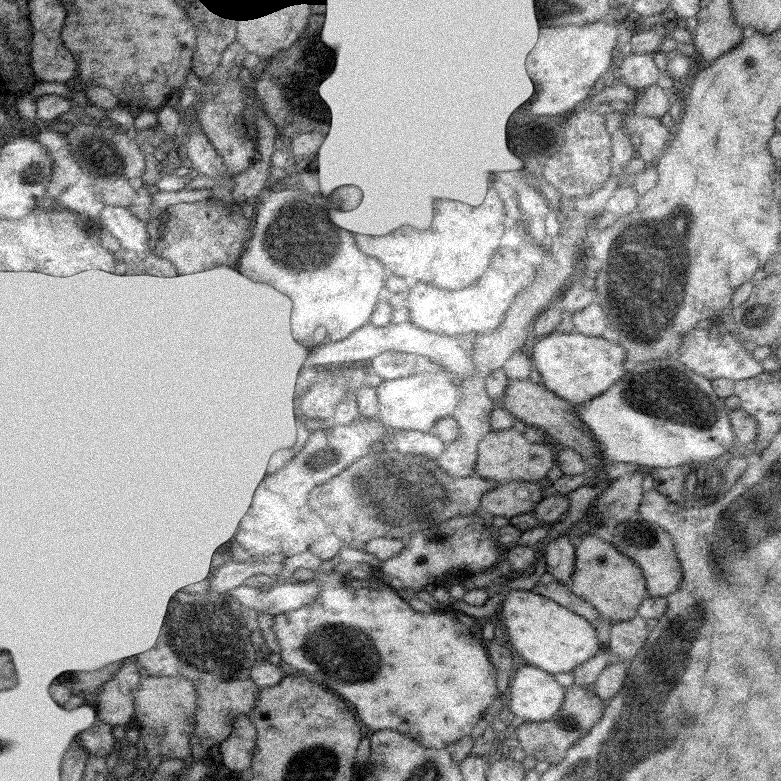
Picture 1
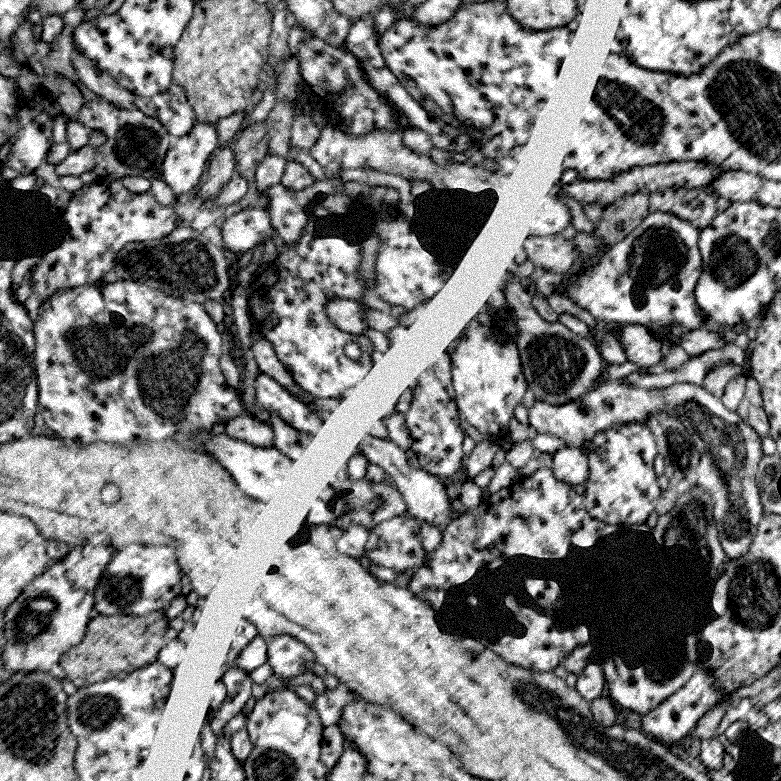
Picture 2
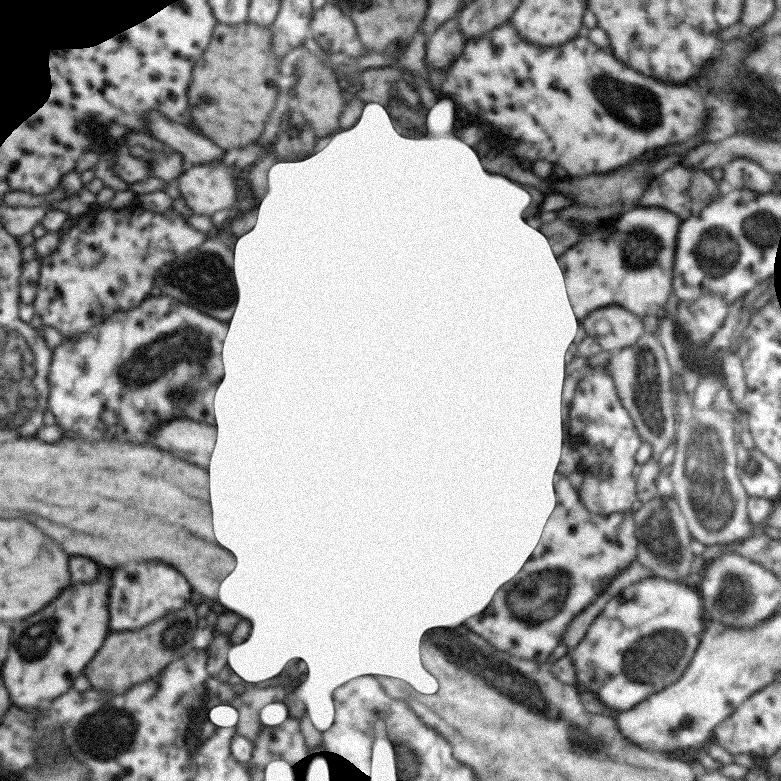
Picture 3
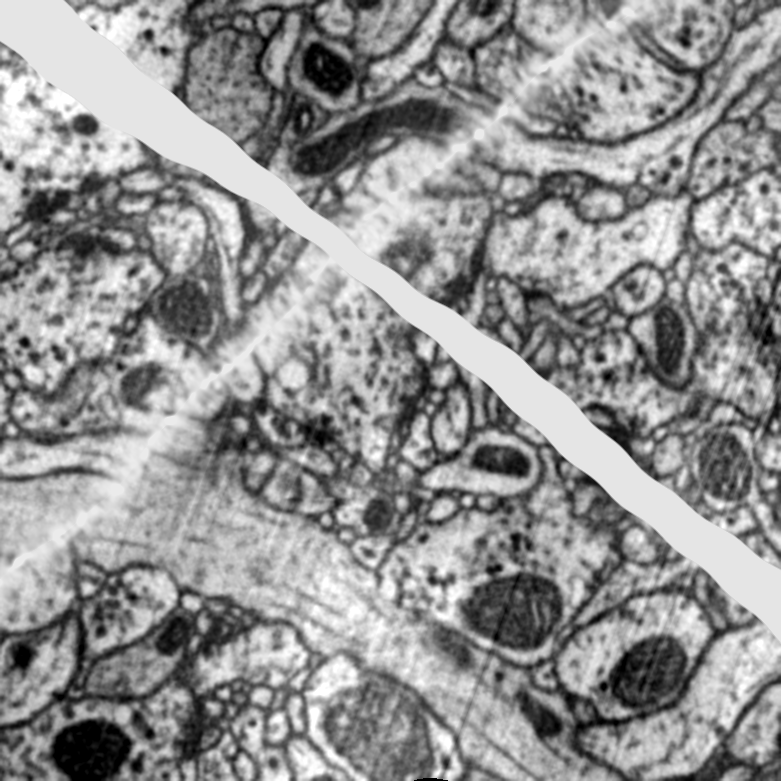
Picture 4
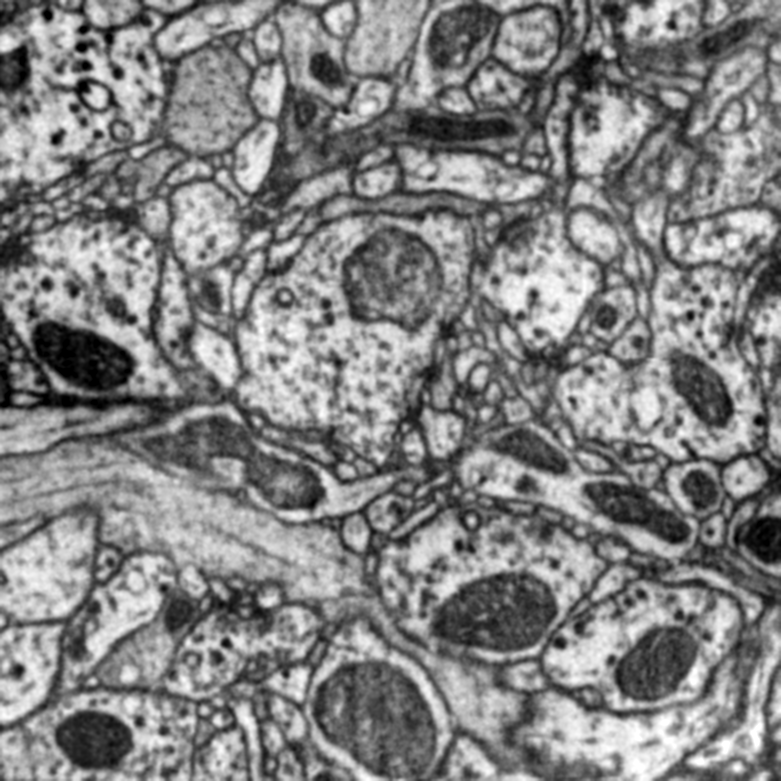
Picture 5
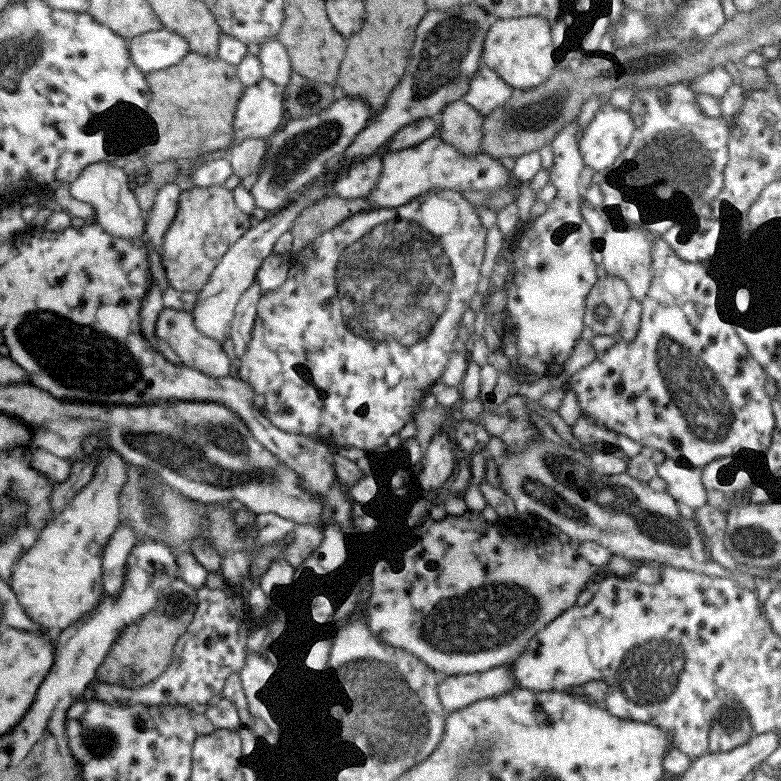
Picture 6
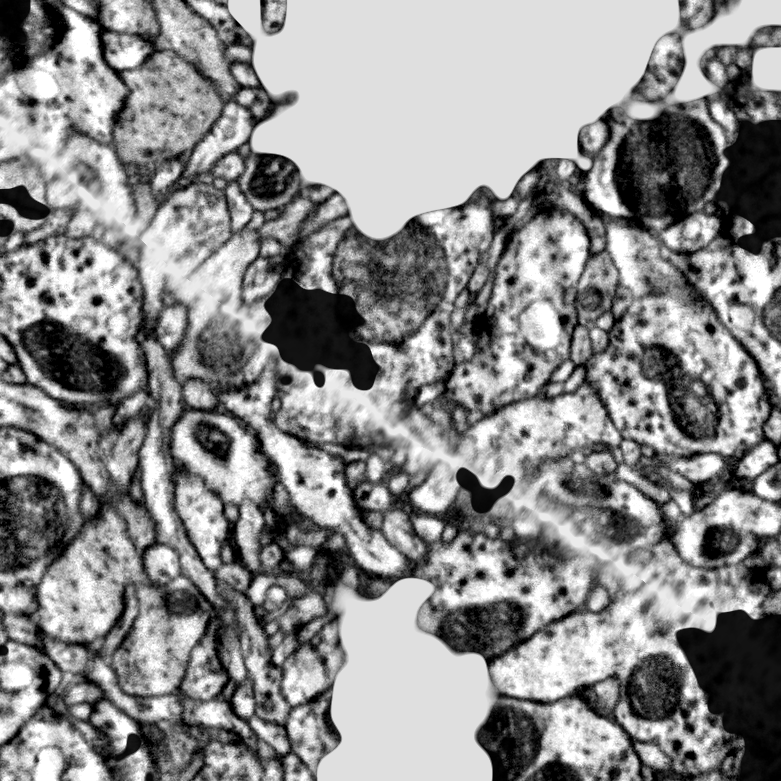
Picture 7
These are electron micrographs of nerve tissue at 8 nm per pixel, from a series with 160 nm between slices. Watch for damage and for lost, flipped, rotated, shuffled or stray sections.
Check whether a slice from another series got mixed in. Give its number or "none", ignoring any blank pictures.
1

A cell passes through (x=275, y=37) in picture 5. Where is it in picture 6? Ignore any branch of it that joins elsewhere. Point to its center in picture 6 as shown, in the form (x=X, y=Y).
(x=275, y=58)

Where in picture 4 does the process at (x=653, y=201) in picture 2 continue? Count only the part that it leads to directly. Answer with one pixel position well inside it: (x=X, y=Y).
(x=728, y=155)

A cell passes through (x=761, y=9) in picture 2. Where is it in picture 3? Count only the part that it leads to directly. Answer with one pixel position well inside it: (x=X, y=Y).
(x=728, y=7)

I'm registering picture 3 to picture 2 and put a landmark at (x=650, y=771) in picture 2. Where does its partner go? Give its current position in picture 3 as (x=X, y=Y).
(x=638, y=764)

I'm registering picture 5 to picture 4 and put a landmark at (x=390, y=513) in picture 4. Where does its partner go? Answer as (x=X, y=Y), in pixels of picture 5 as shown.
(x=393, y=505)

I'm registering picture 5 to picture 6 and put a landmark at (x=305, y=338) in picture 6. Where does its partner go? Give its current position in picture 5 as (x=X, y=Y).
(x=305, y=338)

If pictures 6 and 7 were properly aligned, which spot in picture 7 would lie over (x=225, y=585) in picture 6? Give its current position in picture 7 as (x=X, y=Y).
(x=234, y=591)

